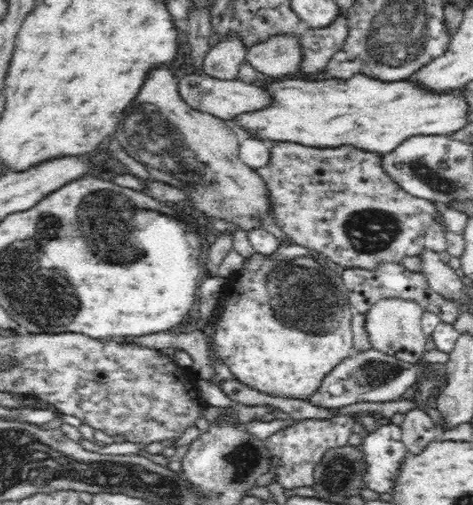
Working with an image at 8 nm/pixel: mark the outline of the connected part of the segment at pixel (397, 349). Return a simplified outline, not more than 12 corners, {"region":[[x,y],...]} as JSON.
{"region":[[383,296],[364,313],[371,347],[416,364],[423,308]]}

